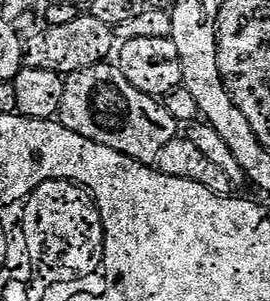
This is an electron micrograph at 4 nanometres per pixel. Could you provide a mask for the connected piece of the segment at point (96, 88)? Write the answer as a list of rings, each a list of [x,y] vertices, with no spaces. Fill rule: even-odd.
[[[105,61],[64,79],[64,92],[58,101],[59,122],[98,145],[106,145],[140,163],[155,164],[157,151],[166,141],[177,138],[178,124],[166,113],[163,102],[134,89],[119,66],[110,64]]]

